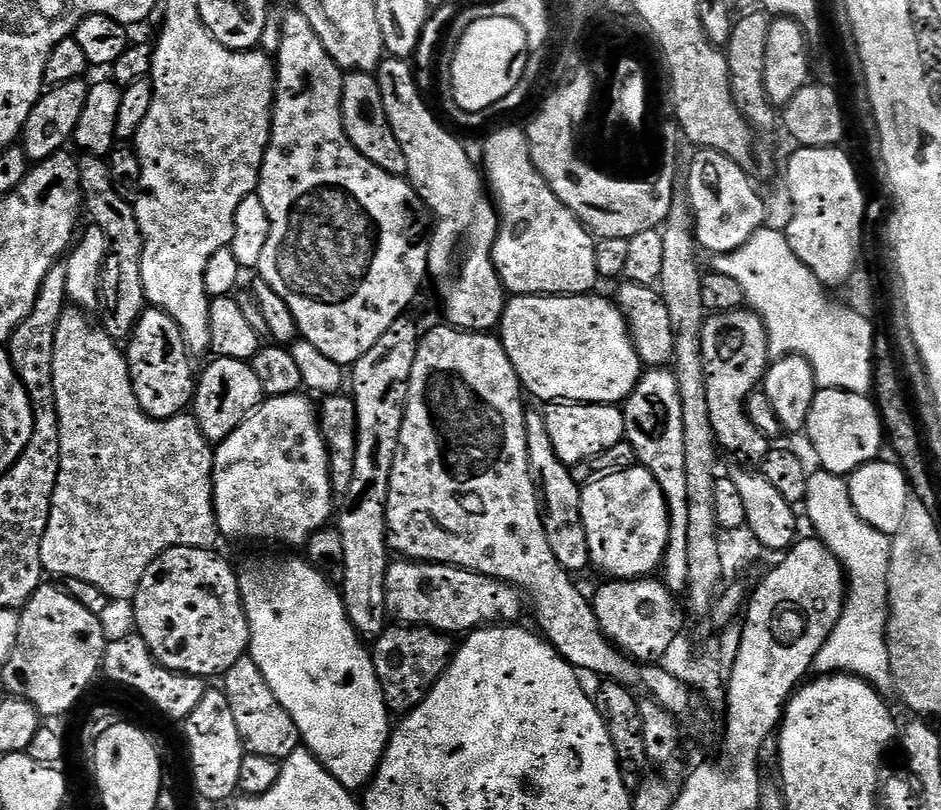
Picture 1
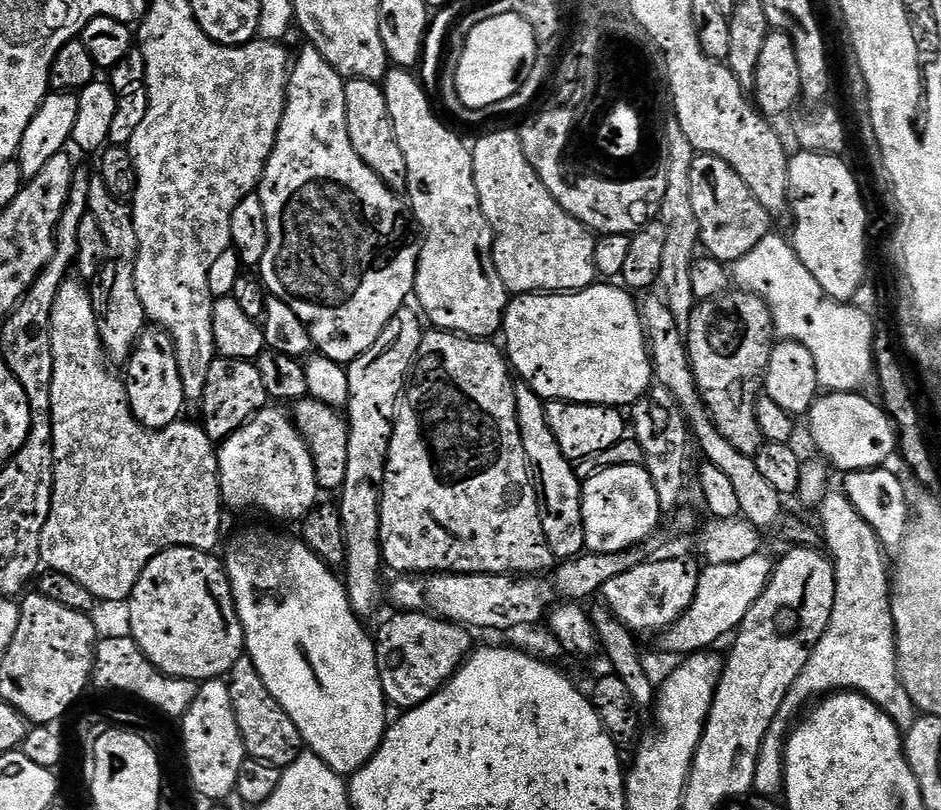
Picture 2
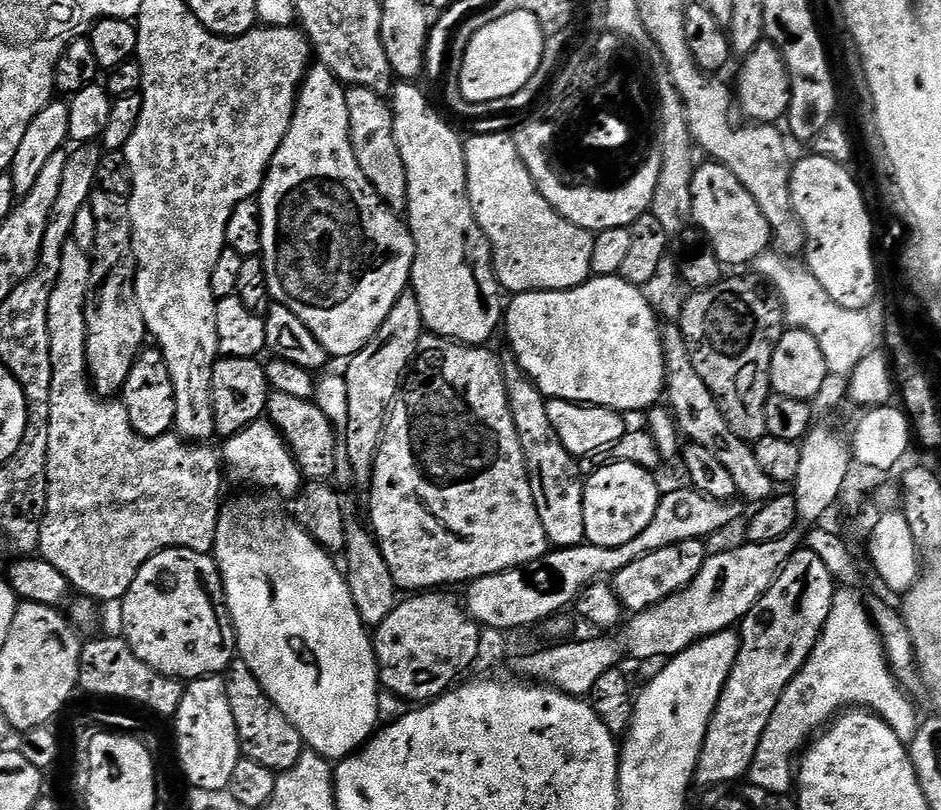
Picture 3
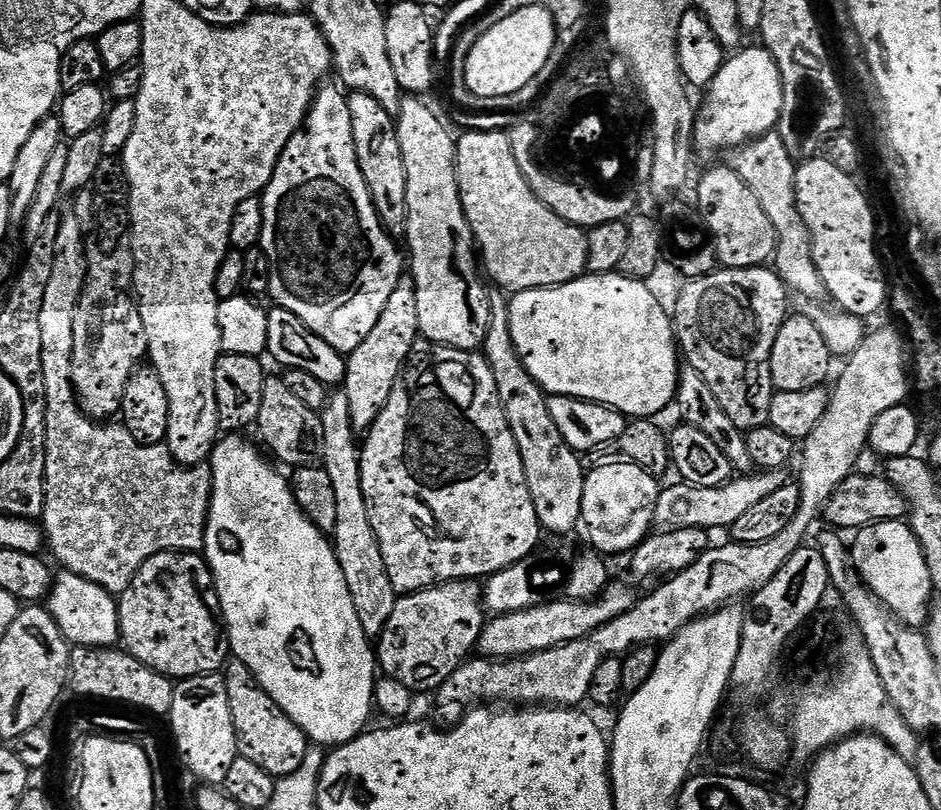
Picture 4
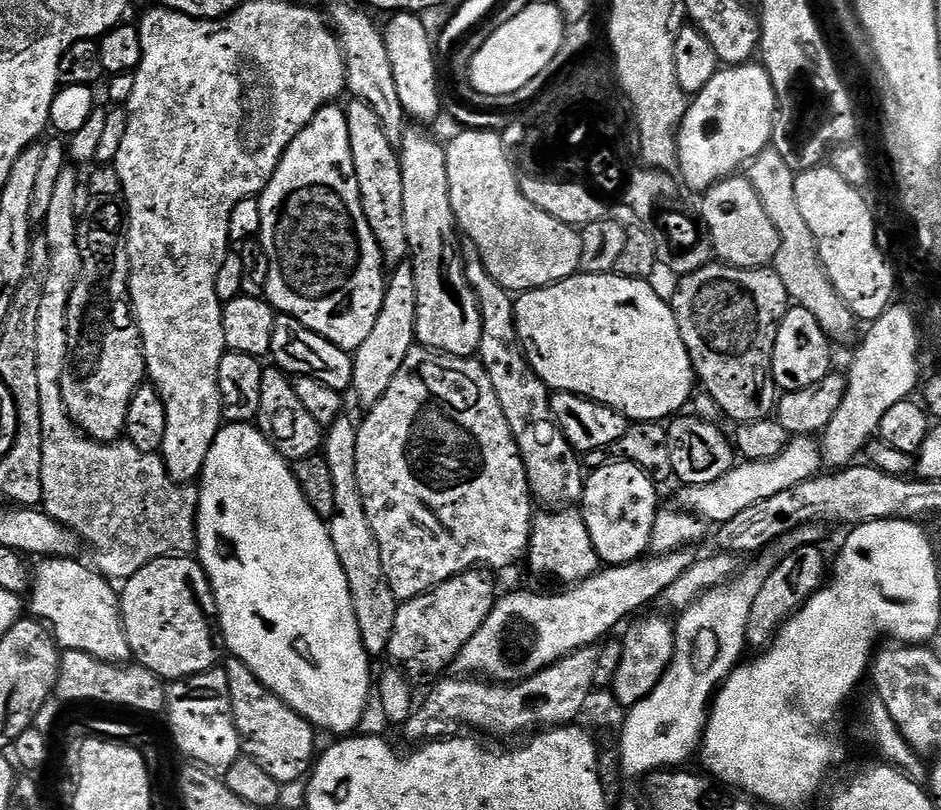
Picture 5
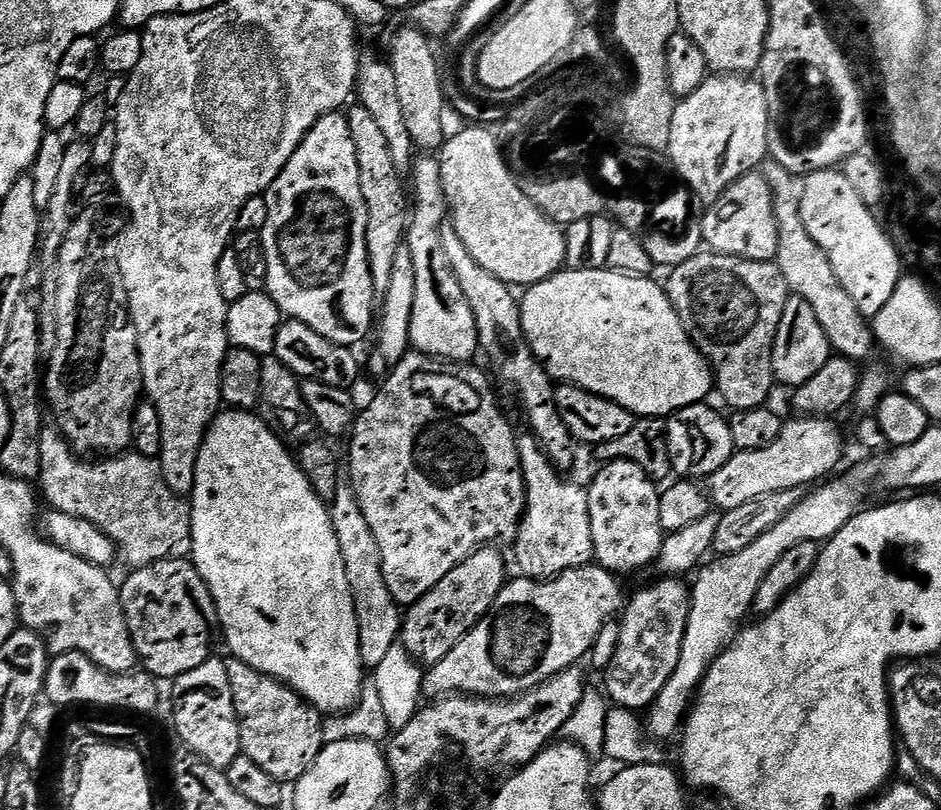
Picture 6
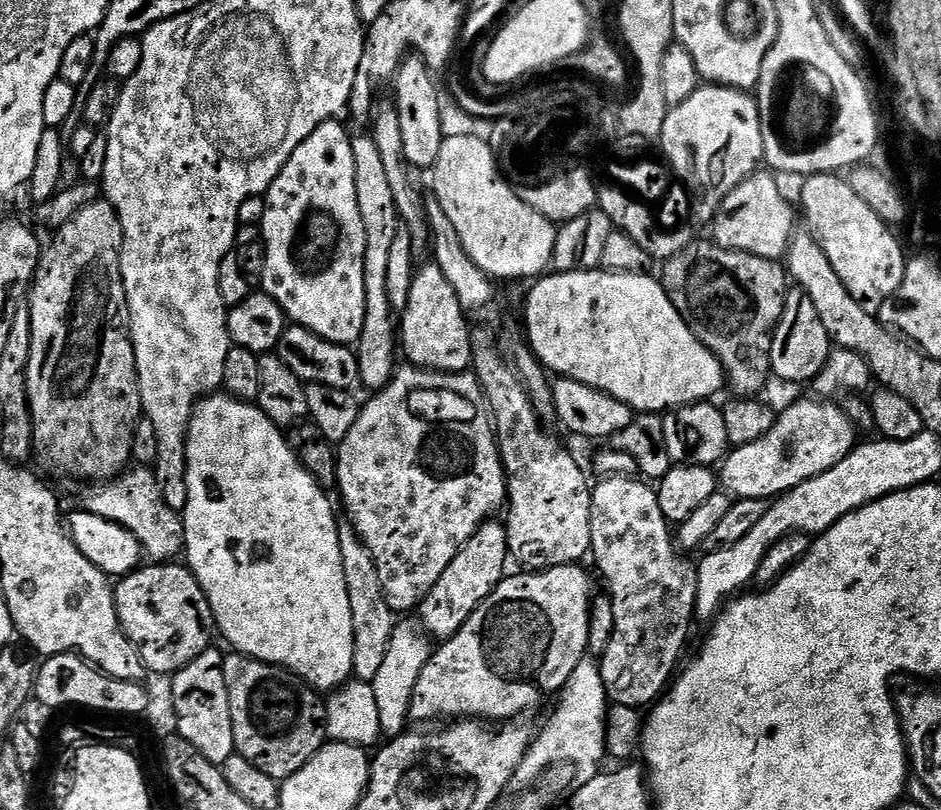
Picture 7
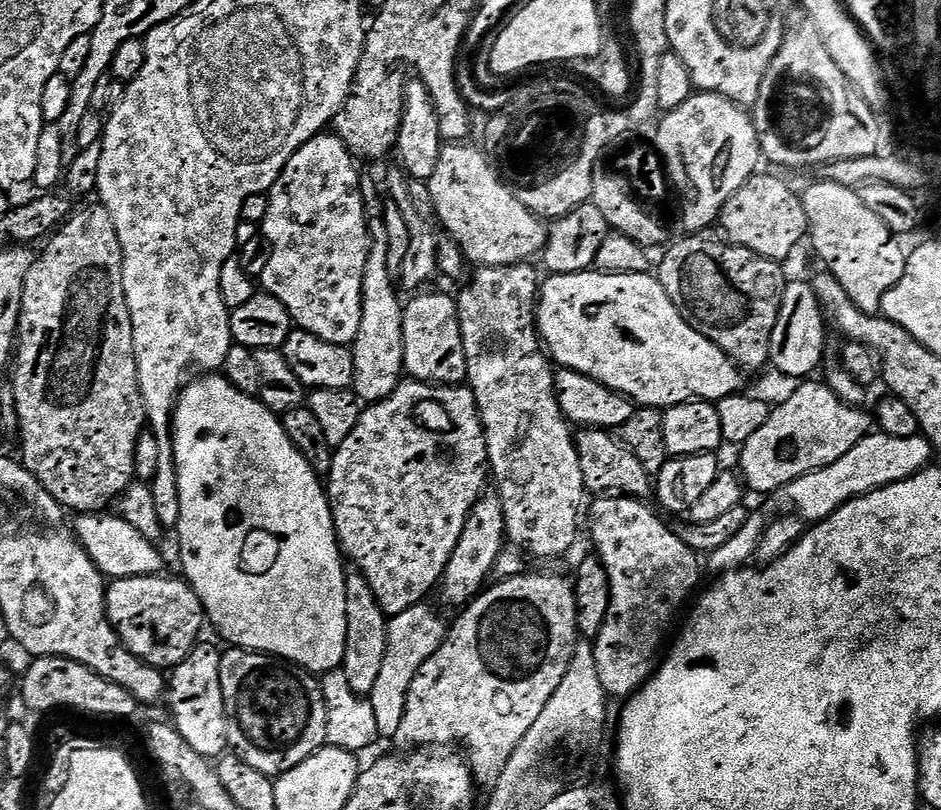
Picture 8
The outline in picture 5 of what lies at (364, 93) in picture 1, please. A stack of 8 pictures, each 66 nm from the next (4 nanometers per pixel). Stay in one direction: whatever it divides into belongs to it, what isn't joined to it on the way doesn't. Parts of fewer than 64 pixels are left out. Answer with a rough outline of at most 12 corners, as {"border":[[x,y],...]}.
{"border":[[349,99],[354,174],[385,265],[409,259],[402,166],[378,114]]}

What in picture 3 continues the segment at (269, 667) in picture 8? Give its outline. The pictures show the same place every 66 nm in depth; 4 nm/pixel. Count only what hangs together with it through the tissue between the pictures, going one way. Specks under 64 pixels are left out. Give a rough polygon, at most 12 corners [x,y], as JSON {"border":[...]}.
{"border":[[246,662],[224,681],[243,759],[278,774],[306,751]]}

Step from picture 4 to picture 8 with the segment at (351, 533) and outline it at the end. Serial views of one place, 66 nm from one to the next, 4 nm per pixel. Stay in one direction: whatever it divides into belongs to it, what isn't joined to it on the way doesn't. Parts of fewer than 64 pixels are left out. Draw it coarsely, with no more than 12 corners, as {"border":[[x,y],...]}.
{"border":[[359,570],[346,582],[344,670],[371,697],[389,617]]}

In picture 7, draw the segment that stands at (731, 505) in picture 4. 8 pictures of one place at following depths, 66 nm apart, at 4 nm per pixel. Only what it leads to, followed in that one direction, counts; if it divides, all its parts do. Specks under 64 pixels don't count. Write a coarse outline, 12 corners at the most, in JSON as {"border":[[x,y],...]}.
{"border":[[800,400],[732,448],[718,480],[766,500],[838,466],[858,443],[839,403]]}

